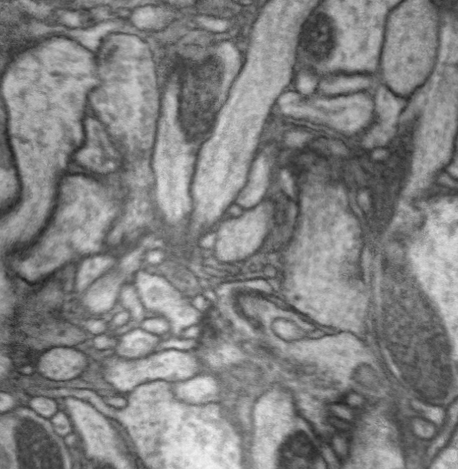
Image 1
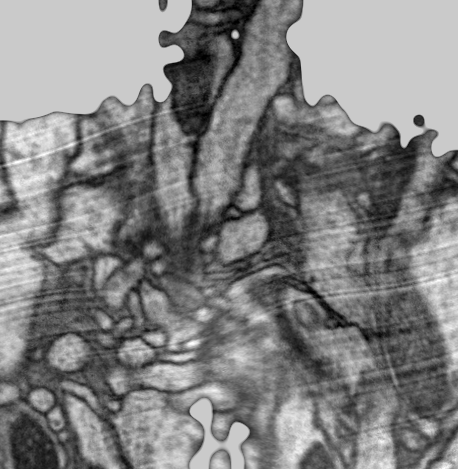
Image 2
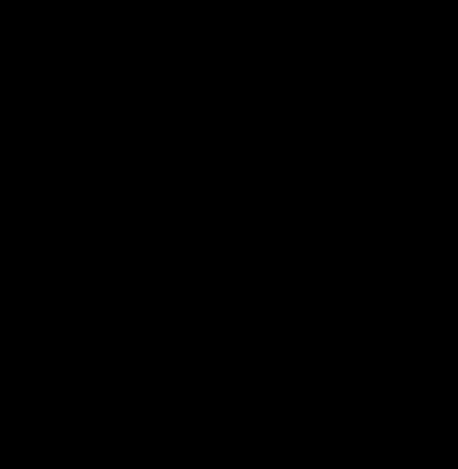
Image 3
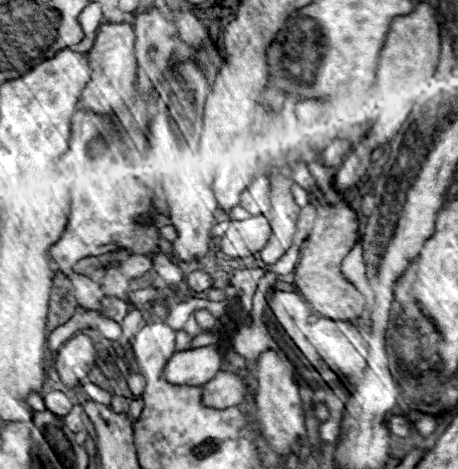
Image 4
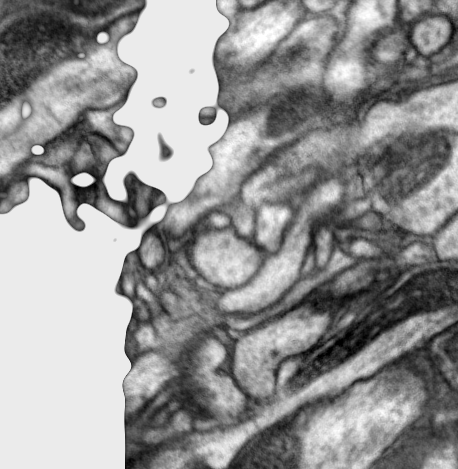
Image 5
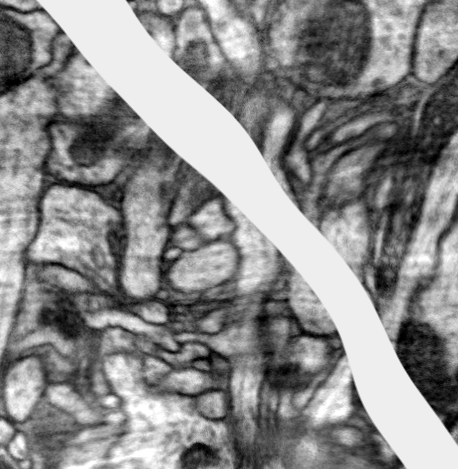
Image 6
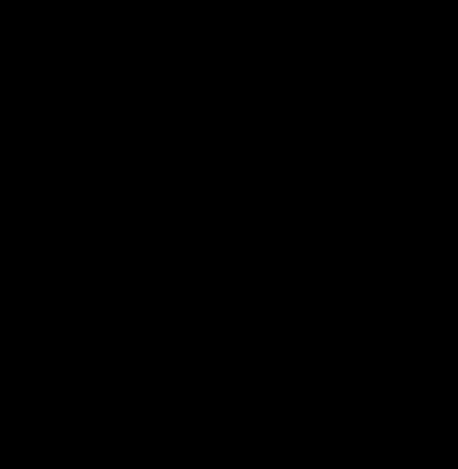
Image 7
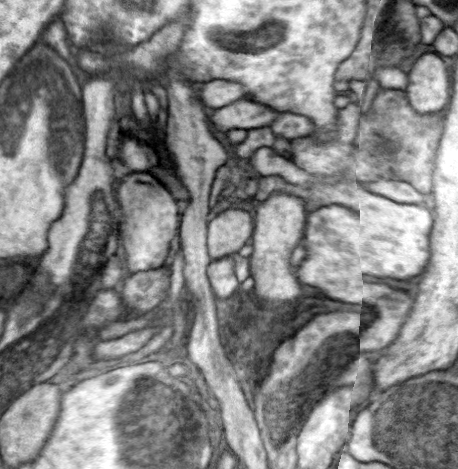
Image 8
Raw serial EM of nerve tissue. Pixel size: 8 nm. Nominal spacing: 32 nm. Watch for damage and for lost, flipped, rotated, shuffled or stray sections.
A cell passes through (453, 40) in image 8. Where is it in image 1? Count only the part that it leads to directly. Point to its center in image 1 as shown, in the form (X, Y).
(45, 406)

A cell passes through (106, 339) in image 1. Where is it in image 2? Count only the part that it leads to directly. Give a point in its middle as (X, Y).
(104, 339)

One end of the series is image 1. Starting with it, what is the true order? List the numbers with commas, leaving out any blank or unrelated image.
1, 2, 4, 5, 6, 8

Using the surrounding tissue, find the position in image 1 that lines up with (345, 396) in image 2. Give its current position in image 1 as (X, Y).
(333, 389)

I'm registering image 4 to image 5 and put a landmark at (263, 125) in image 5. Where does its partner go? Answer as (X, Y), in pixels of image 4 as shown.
(171, 139)

